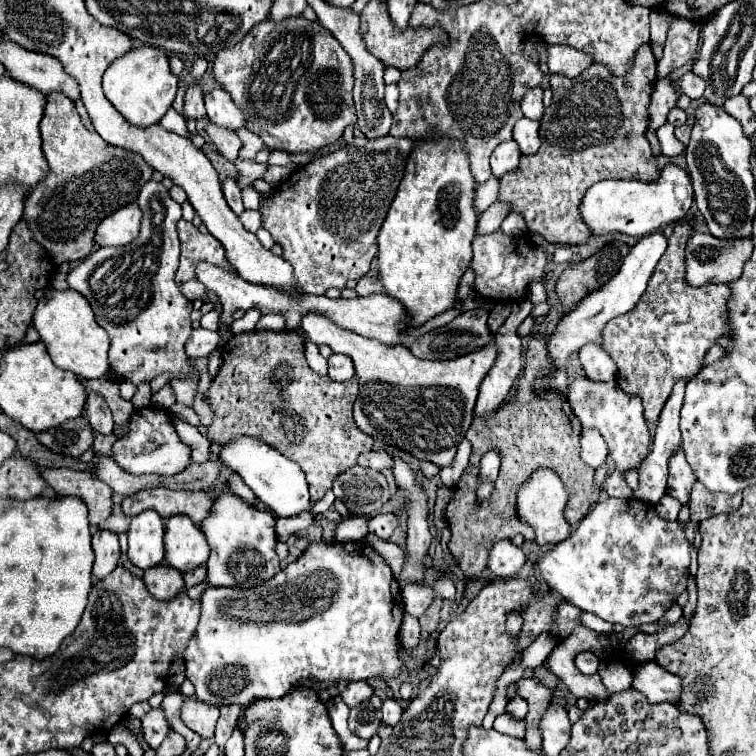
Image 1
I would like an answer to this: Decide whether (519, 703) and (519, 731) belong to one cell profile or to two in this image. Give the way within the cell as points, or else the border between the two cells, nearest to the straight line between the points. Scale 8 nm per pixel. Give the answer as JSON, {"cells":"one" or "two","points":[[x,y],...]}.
{"cells":"two","points":[[506,711],[511,712],[513,715],[515,715],[515,717],[525,717]]}

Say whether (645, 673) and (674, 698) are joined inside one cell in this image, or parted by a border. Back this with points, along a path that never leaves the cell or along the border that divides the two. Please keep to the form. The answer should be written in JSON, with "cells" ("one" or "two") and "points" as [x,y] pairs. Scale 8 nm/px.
{"cells":"one","points":[[661,695]]}

